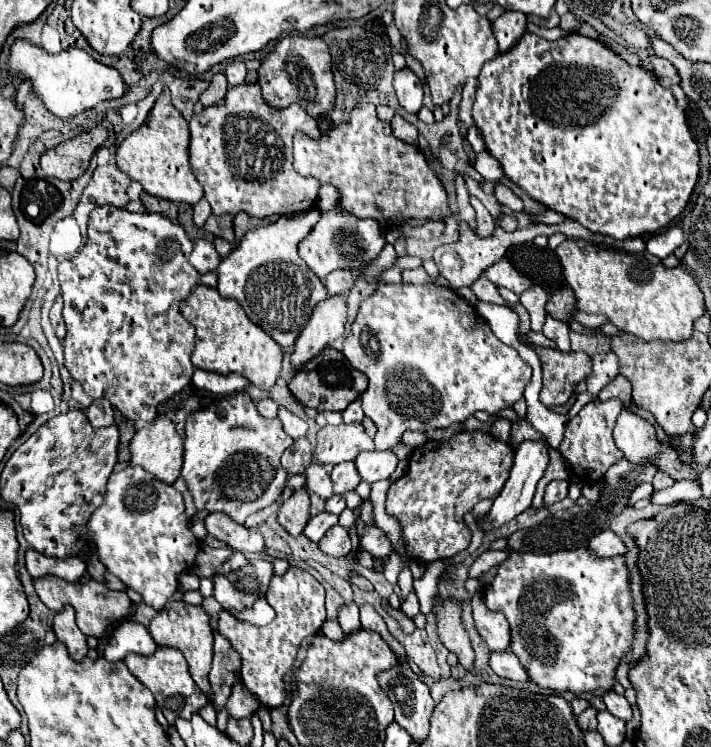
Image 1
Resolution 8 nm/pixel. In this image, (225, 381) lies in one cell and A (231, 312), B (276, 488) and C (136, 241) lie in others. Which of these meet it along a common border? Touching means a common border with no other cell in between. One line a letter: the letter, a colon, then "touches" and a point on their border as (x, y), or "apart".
A: touches (226, 374)
B: touches (232, 393)
C: touches (192, 375)

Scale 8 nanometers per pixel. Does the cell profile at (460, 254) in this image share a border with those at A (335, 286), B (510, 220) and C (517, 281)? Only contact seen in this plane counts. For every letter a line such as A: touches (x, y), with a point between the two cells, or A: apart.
A: apart
B: touches (504, 229)
C: touches (493, 264)

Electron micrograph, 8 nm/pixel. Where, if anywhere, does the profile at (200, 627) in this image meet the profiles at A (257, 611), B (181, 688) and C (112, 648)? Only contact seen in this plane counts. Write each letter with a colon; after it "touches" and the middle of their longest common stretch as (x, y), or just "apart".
A: apart
B: touches (187, 667)
C: touches (152, 636)

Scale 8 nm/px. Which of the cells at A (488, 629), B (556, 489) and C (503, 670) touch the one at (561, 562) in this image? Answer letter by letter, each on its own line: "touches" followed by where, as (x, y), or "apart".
A: touches (502, 614)
B: apart
C: touches (519, 662)

